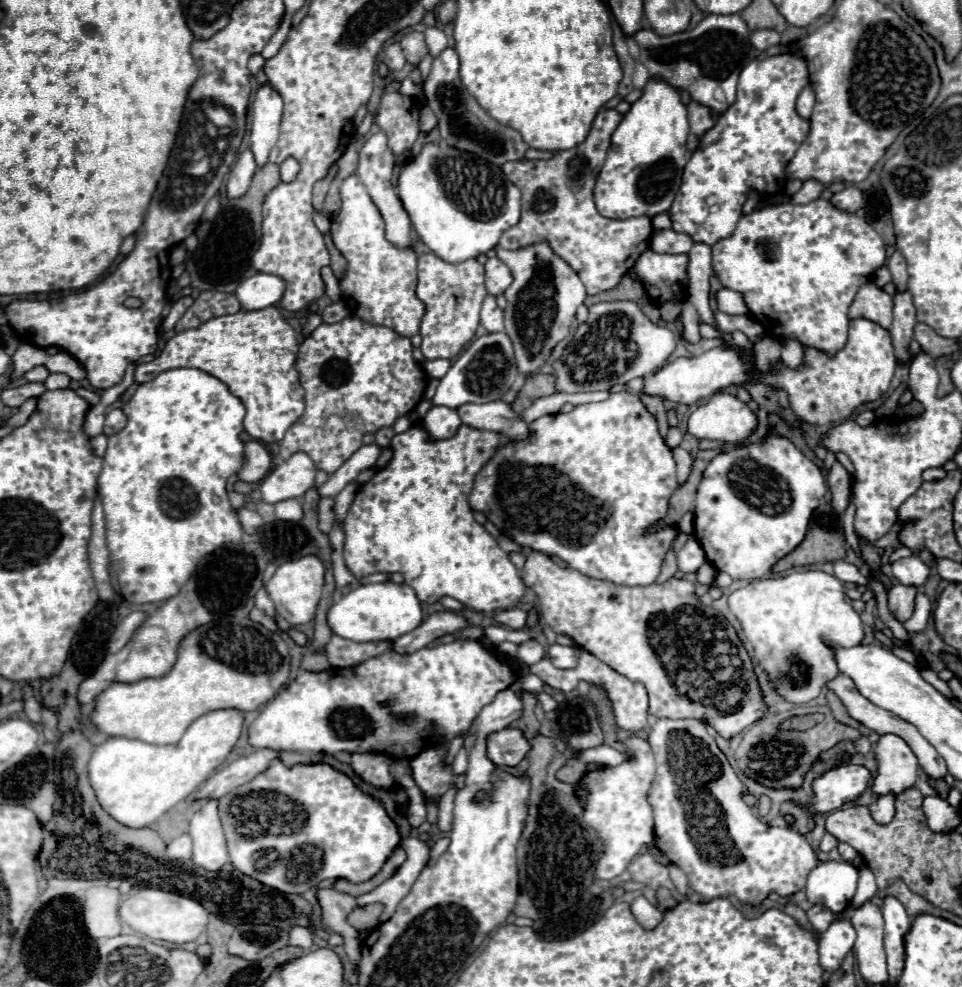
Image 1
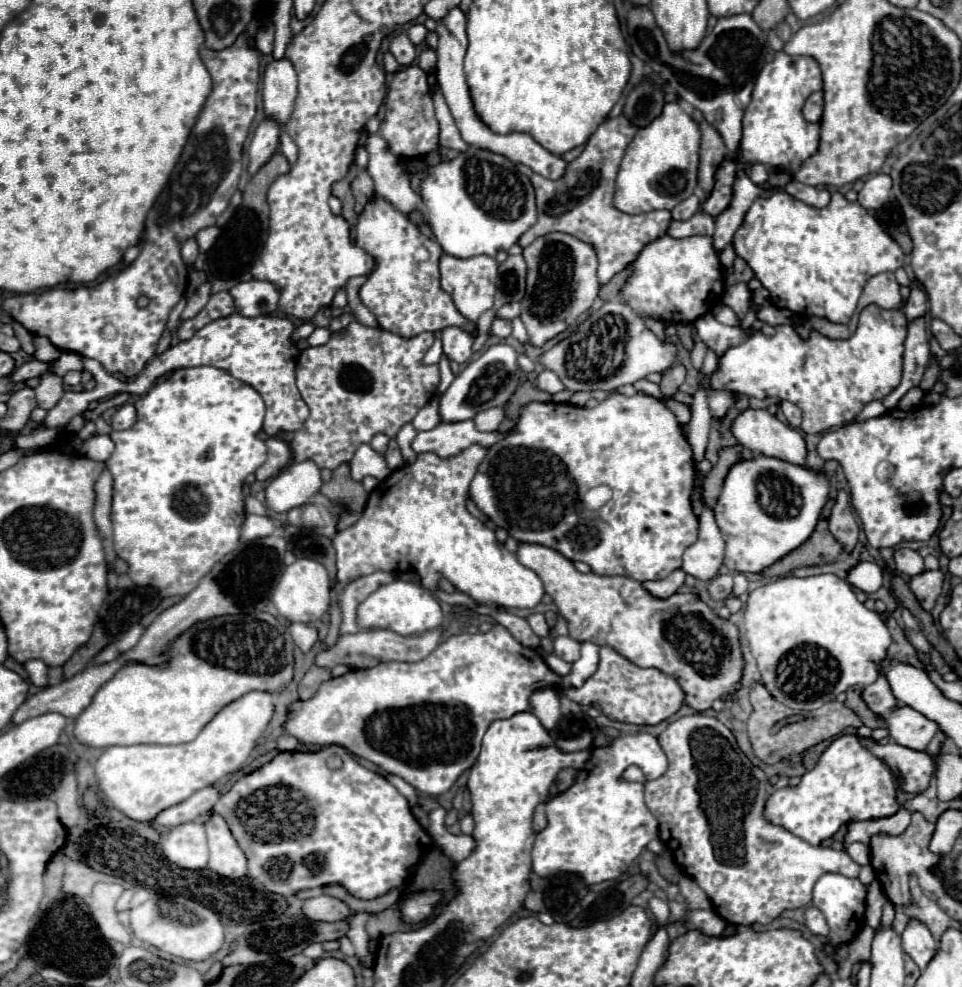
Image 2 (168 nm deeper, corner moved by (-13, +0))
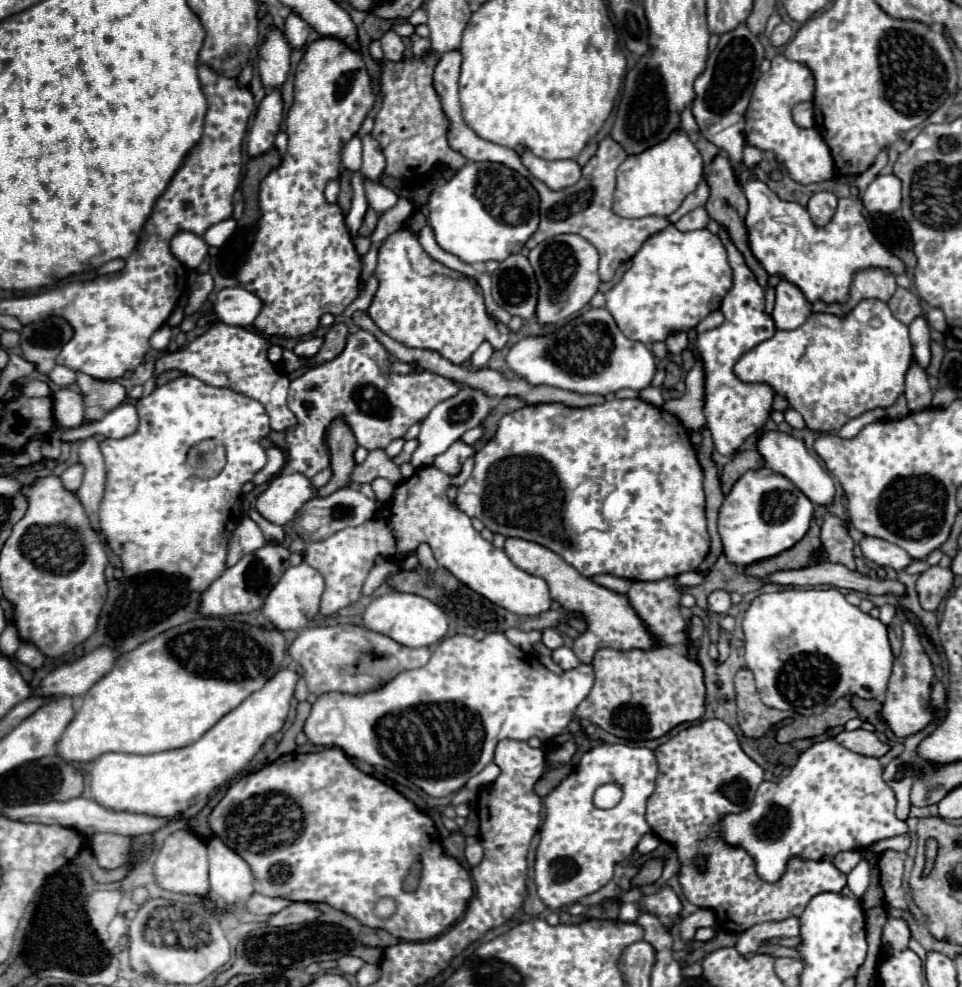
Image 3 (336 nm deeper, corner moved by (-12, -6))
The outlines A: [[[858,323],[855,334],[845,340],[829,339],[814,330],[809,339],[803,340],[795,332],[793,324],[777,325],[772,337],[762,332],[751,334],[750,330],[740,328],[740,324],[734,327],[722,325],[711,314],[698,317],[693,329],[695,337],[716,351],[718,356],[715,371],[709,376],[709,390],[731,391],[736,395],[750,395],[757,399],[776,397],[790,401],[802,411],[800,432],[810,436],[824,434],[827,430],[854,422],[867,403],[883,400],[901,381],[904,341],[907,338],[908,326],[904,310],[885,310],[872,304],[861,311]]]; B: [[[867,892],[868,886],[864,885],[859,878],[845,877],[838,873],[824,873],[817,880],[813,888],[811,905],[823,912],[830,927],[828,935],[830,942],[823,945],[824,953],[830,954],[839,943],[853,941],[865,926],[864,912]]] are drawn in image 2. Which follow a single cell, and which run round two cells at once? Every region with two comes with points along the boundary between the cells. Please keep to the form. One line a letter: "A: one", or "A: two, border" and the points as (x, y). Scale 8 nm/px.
A: two, border (750, 333), (744, 340), (729, 346), (718, 356)
B: one

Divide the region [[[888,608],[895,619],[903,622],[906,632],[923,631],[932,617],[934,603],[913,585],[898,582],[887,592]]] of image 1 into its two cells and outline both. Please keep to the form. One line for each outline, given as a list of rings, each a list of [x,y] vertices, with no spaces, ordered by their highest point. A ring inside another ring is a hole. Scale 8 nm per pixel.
[[[898,582],[887,592],[888,608],[895,619],[900,622],[907,621],[913,614],[915,608],[915,597],[920,592],[919,587],[913,585],[902,585]]]
[[[918,592],[915,597],[915,608],[913,614],[907,621],[903,621],[904,629],[911,634],[917,631],[923,631],[932,617],[932,608],[934,603],[923,592]]]

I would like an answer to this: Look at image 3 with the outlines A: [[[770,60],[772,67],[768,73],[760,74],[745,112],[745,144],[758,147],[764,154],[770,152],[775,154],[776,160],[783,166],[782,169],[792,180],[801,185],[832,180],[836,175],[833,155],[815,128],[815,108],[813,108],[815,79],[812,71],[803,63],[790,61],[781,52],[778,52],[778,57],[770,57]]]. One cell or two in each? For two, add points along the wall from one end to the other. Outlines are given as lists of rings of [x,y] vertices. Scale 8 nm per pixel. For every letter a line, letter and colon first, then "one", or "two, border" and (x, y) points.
A: two, border (812, 102), (810, 100), (799, 102), (790, 112), (791, 118), (799, 126), (814, 128)

